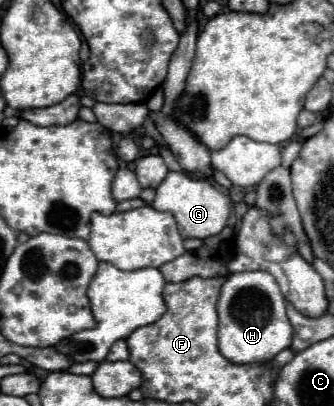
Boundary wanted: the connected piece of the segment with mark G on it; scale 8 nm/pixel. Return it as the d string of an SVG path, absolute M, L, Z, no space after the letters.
M169 172L167 178L159 184L151 206L157 210L171 212L175 216L183 240L185 238L209 238L227 226L231 198L219 192L217 186L209 180L195 180L183 172Z

